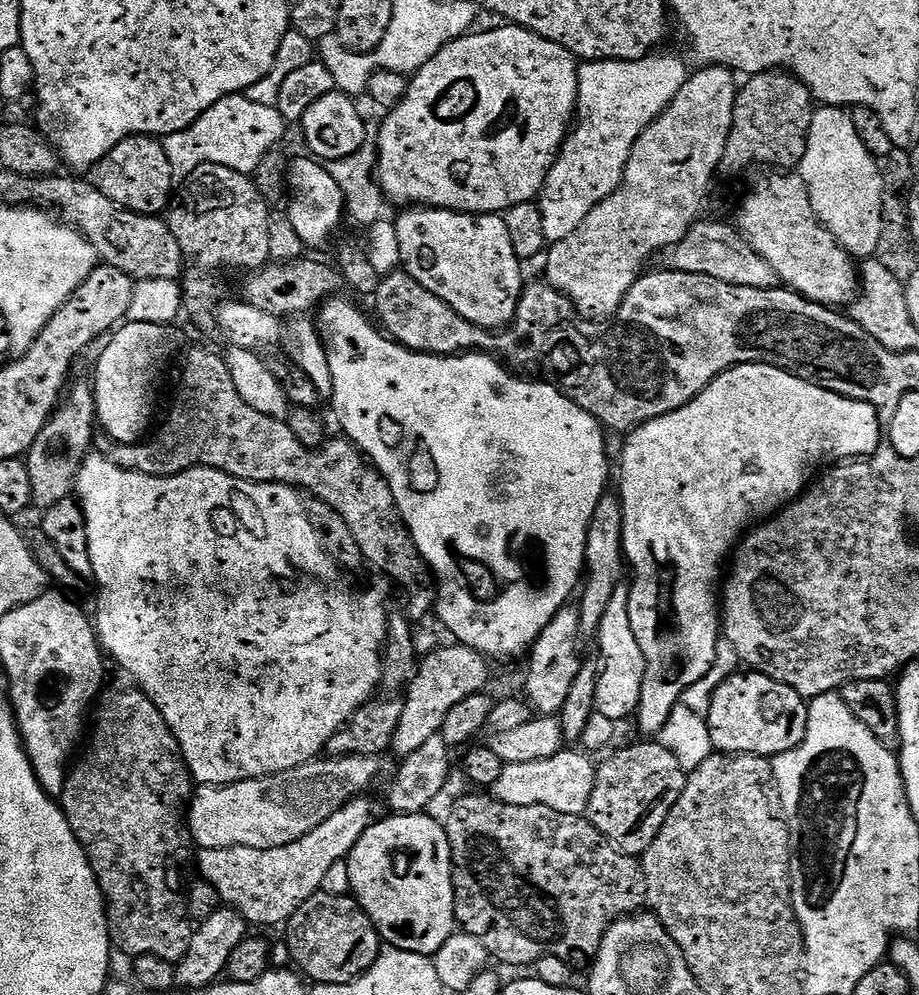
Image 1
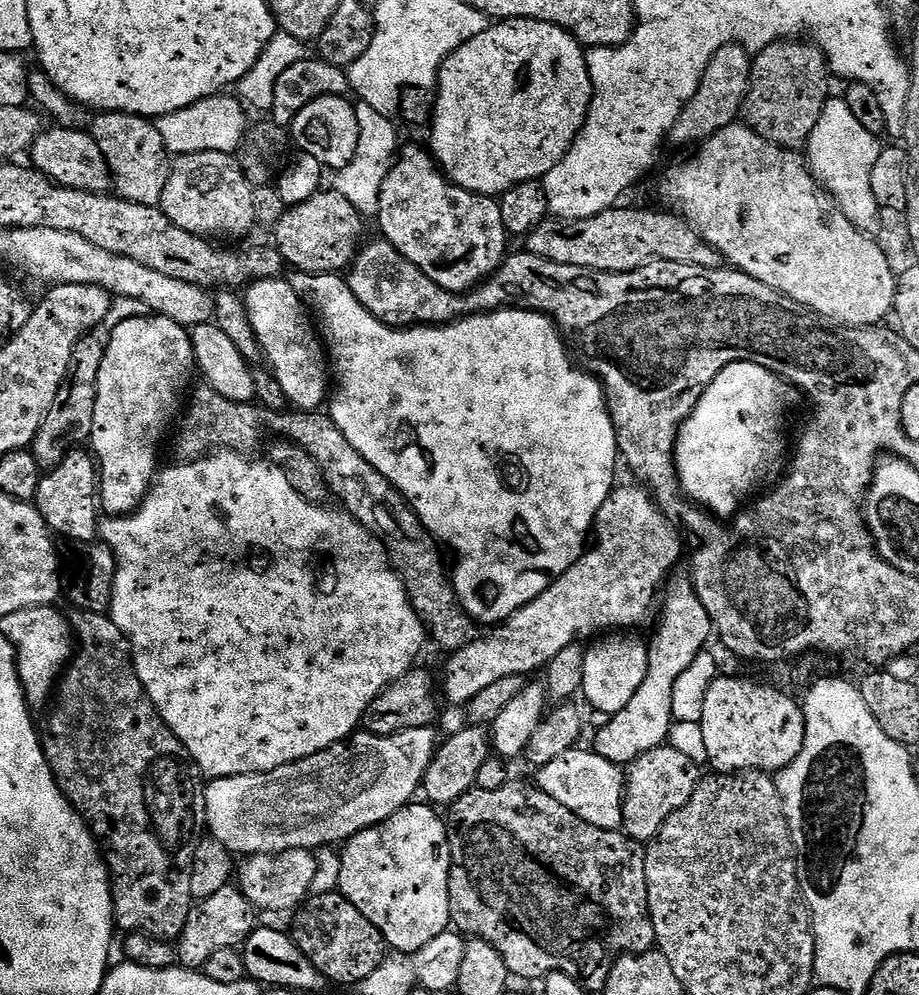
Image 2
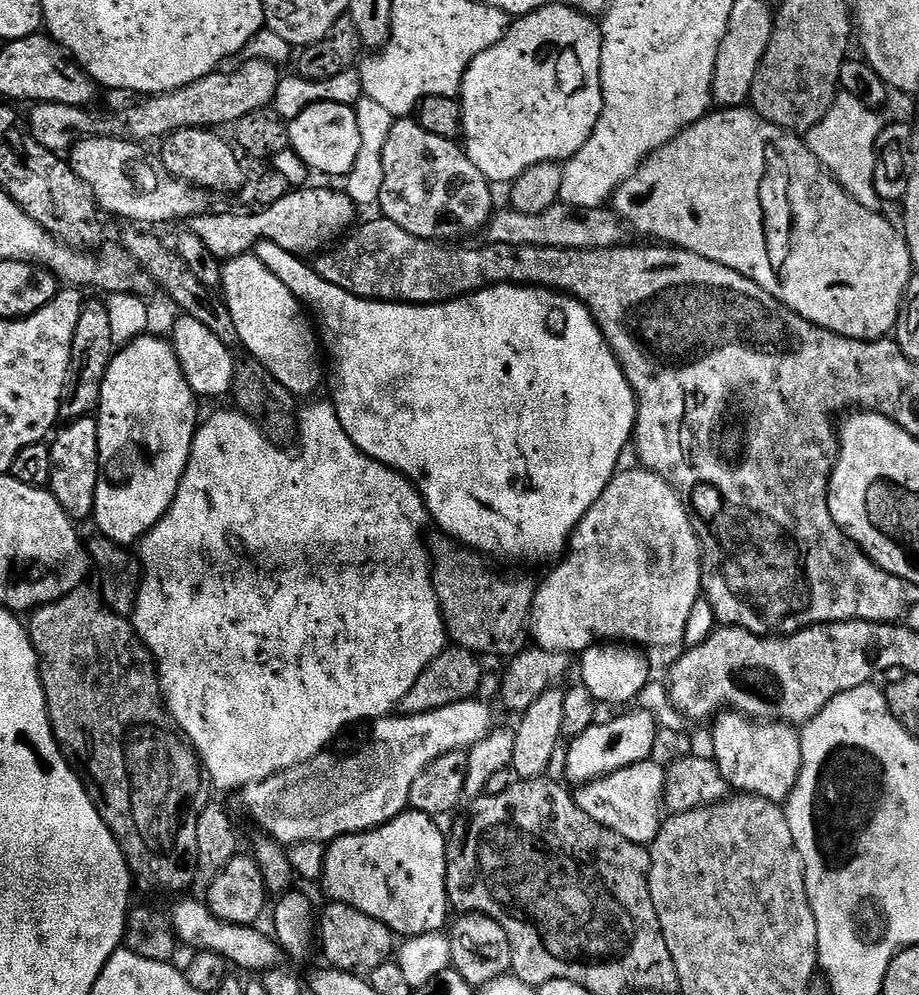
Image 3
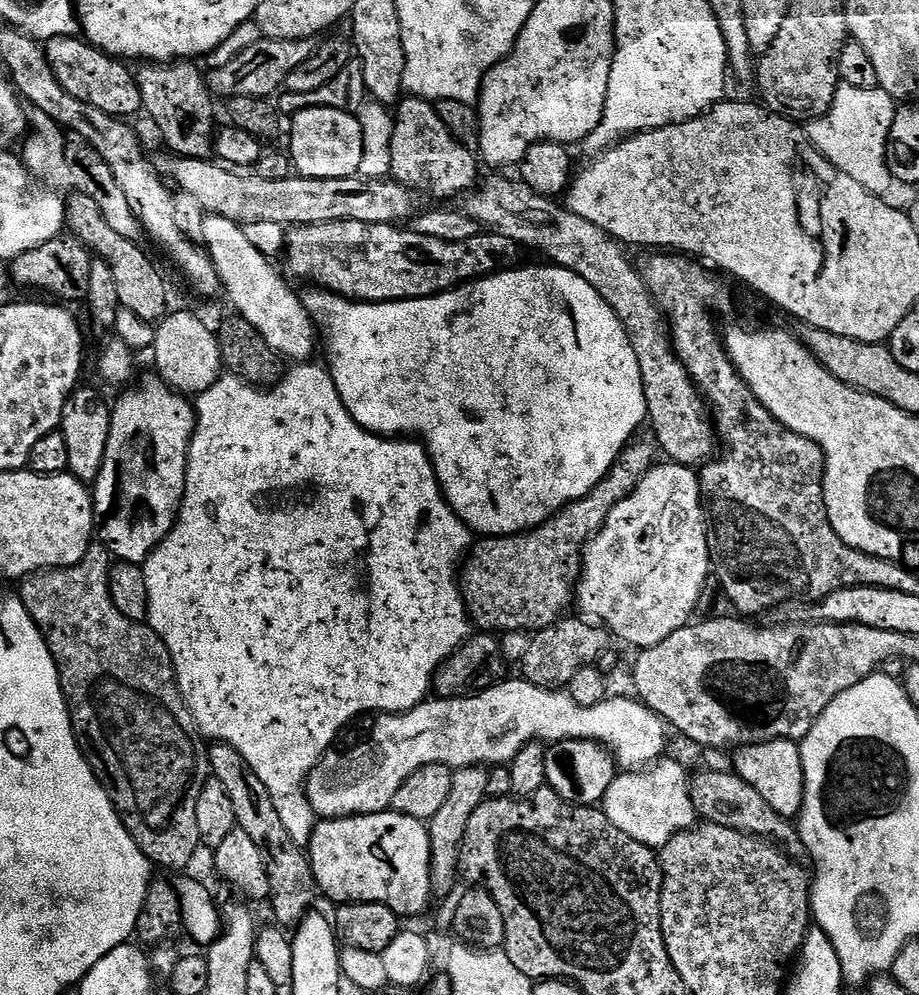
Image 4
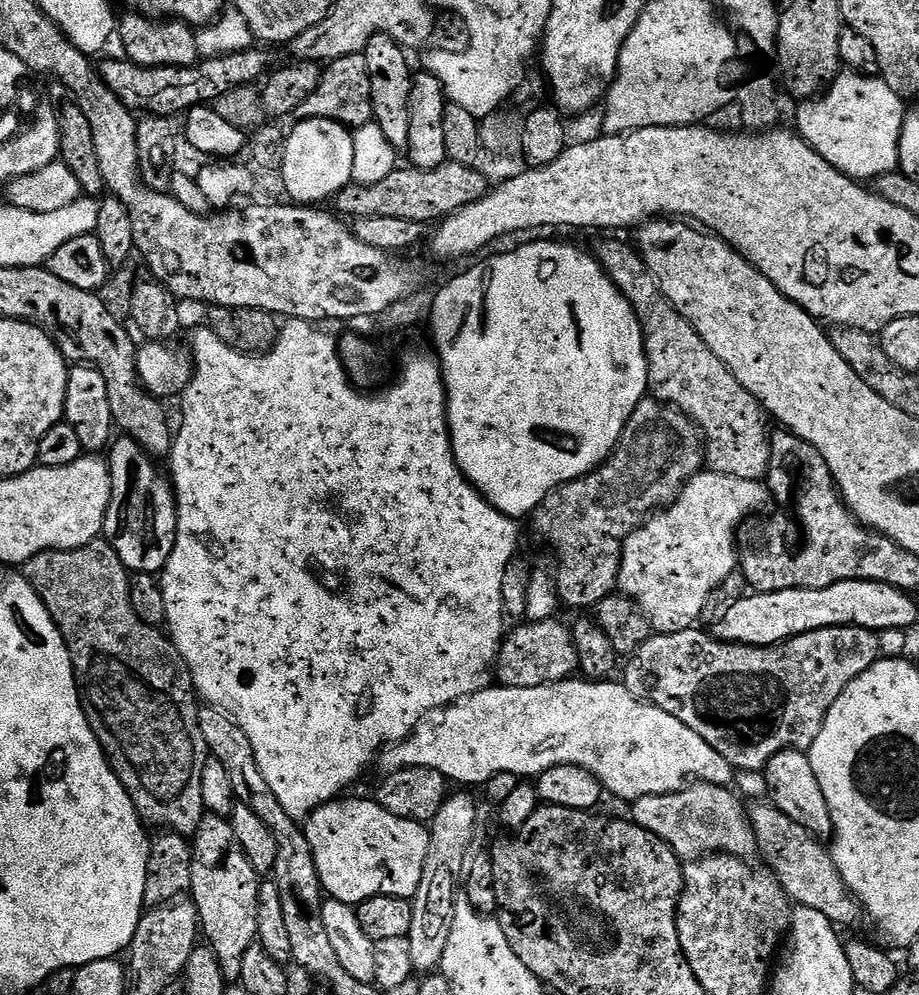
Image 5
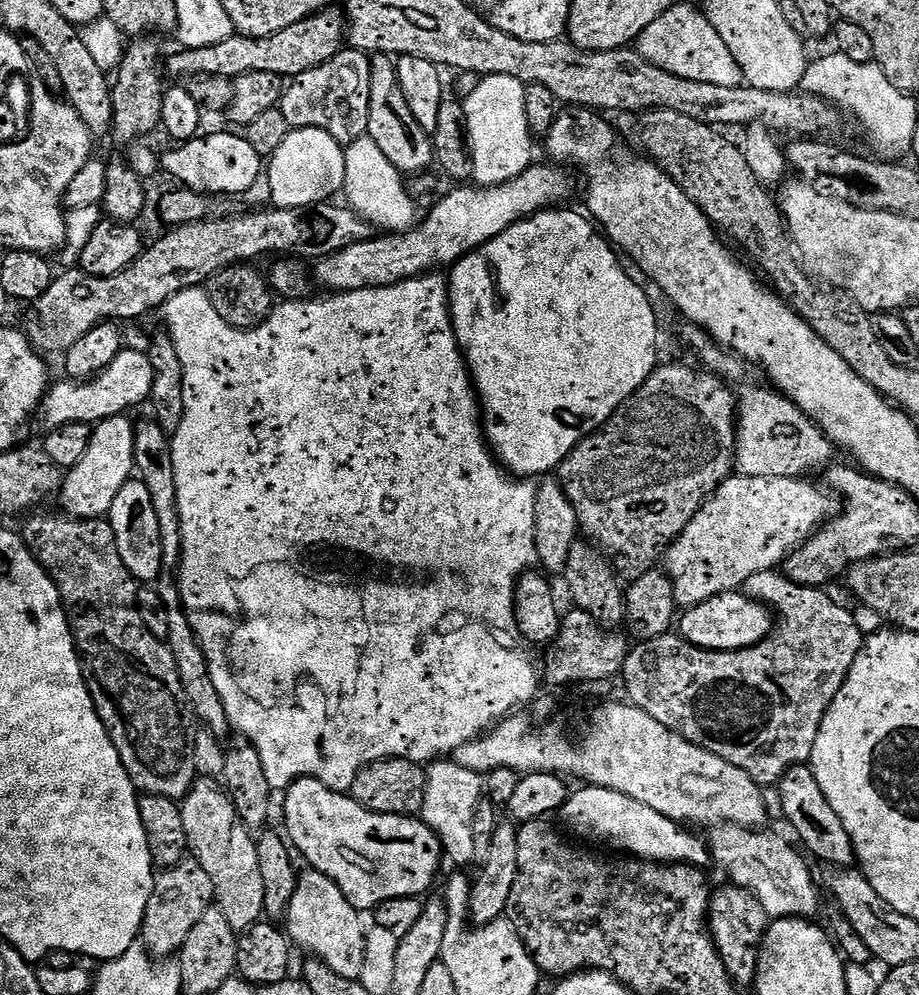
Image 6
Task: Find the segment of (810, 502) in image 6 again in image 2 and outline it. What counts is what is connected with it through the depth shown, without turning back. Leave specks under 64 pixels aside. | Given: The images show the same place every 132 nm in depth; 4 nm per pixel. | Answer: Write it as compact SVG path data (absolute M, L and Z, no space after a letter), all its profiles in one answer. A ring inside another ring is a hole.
M613 487L606 502L602 502L602 510L598 510L596 515L594 532L597 537L600 535L600 541L597 544L595 541L577 564L570 566L570 570L566 570L566 574L555 580L534 602L513 614L512 619L493 627L489 636L481 635L447 657L444 680L442 676L442 696L445 701L448 699L449 705L467 706L474 694L486 690L486 686L491 686L493 682L511 676L527 677L528 672L547 669L554 654L562 654L566 646L584 638L580 636L592 636L595 632L607 633L609 630L636 630L632 628L642 627L652 615L652 619L657 615L662 589L677 571L675 568L680 560L681 533L643 487L620 487Z

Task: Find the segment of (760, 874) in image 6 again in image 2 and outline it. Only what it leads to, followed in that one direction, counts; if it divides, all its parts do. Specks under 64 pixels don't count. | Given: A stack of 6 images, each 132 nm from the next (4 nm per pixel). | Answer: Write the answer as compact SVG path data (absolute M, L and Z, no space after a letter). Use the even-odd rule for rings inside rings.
M584 746L571 748L562 758L554 758L547 766L535 773L535 783L550 798L555 798L566 806L578 818L590 822L590 826L598 826L602 830L615 832L624 826L624 786L625 773L621 765L611 764L595 750L584 749Z

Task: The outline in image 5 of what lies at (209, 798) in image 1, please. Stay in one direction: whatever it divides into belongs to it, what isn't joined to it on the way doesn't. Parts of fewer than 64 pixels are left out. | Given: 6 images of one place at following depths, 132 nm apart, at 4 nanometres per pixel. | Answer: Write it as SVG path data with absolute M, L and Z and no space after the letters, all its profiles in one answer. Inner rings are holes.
M583 678L543 684L533 688L489 686L480 692L433 712L399 744L381 751L378 757L381 773L397 772L403 768L433 768L449 782L482 786L494 774L514 774L535 778L554 766L573 764L585 768L598 778L601 789L620 800L635 802L643 796L679 792L686 782L731 785L734 769L706 738L698 738L690 726L682 726L678 718L654 704L634 698L620 682L593 682Z

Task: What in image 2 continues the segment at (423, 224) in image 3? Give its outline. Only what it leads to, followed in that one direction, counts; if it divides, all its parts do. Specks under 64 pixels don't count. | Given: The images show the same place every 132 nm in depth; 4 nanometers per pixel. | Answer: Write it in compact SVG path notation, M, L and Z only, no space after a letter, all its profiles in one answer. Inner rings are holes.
M407 144L399 149L398 159L392 165L386 182L382 184L378 213L379 235L392 243L410 262L414 262L414 266L418 266L418 270L422 270L426 278L438 282L438 286L451 292L470 292L500 269L509 251L510 237L502 222L500 201L459 188L444 175L438 167L436 157L427 147L419 148L416 144Z

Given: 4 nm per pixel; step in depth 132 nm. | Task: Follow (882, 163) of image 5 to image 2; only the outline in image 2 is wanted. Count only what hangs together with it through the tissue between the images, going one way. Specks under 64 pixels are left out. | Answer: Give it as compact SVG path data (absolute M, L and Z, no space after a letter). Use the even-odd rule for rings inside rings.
M836 98L822 110L822 118L818 118L818 126L808 140L806 159L812 175L821 188L825 188L836 199L842 214L854 222L858 230L876 234L880 228L880 203L874 198L874 190L870 186L870 174L874 174L874 162L880 157L881 141L858 118L854 118L850 106L843 99Z

